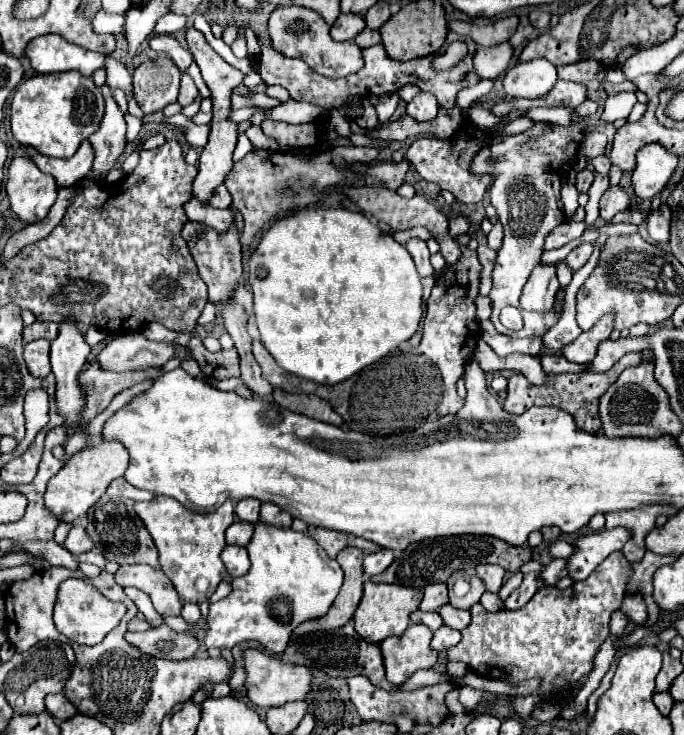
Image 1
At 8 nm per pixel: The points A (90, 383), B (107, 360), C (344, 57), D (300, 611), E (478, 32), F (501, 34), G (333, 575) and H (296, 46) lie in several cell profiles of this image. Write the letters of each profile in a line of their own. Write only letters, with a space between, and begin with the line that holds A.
A
B
C H
D G
E F

